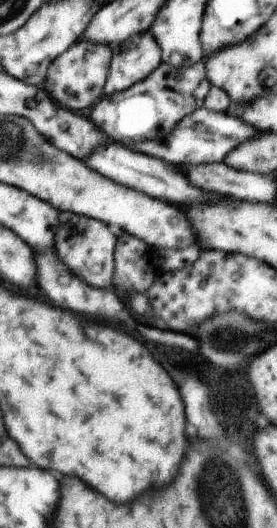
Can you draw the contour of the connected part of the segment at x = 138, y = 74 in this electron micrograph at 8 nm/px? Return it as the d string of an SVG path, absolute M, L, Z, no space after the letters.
M149 31L131 36L120 46L114 46L104 95L115 95L143 81L162 63L162 50Z

